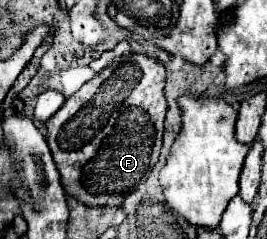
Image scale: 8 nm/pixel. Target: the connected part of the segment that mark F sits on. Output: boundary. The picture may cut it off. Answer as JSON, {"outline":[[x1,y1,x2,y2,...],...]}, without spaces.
{"outline":[[132,54,130,58,114,62,112,68,100,70,46,122,46,140,60,170,62,184,66,192,72,194,80,204,104,206,116,202,148,178,152,166,158,162,158,154,162,148,166,114,164,84,166,68,160,62,144,54]]}

